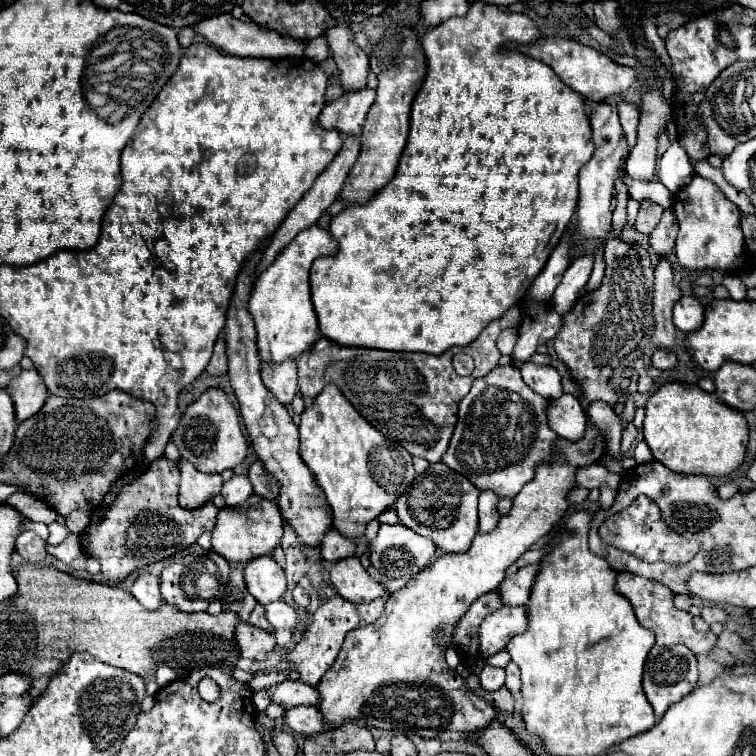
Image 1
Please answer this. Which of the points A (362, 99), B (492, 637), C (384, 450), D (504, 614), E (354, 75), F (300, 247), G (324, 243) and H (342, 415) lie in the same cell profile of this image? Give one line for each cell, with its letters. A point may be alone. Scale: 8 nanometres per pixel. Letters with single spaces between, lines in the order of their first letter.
A
B D
C H
E
F G

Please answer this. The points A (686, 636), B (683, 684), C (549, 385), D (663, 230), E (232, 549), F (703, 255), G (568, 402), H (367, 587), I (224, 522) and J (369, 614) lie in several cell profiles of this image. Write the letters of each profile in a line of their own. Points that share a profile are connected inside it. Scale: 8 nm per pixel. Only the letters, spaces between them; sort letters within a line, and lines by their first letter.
A
B
C
D
E I
F
G
H
J

